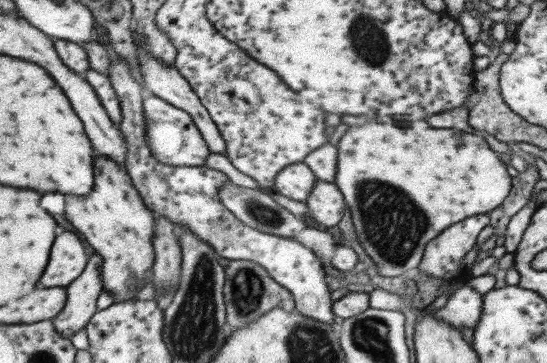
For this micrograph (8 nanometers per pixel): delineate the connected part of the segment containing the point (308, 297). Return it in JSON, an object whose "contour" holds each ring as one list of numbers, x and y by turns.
{"contour":[[116,54,116,58,113,58,113,60,109,59,109,64,107,65,109,65,107,78,113,87,115,96,119,99,121,120,118,123,118,128,123,135,123,139,125,139,125,147,127,147,122,167,128,174,131,185,137,189,137,193,139,193,139,196,143,199,143,204,150,211,155,213,156,216,161,216,169,220,169,222,176,224,176,226,191,231,191,233,193,233,195,237,201,239,201,241,209,243,209,245,213,247,213,251,221,258,227,260,247,260,261,265,277,284,280,284,291,293,294,300,293,310,301,316,307,316,309,319,317,320,317,323,335,325,335,316,331,313,332,301,329,299,330,290,327,284,323,282,325,273,322,269,321,262,313,255,313,251,309,251,305,245,299,243,299,241,296,241,294,238,268,235,264,232,259,232,257,229,243,224,233,213,229,212,227,208,219,202,219,196,217,196,217,189,219,189,223,183,227,183,228,180,223,172,213,170,213,168,207,168,207,166,204,165,176,167,157,161,157,159,151,155,151,151,149,151,149,147,147,147,147,143,145,143,145,120,143,109,141,109,141,102,145,93,142,85,131,78,129,66,127,66,127,62,123,62,121,56]]}

